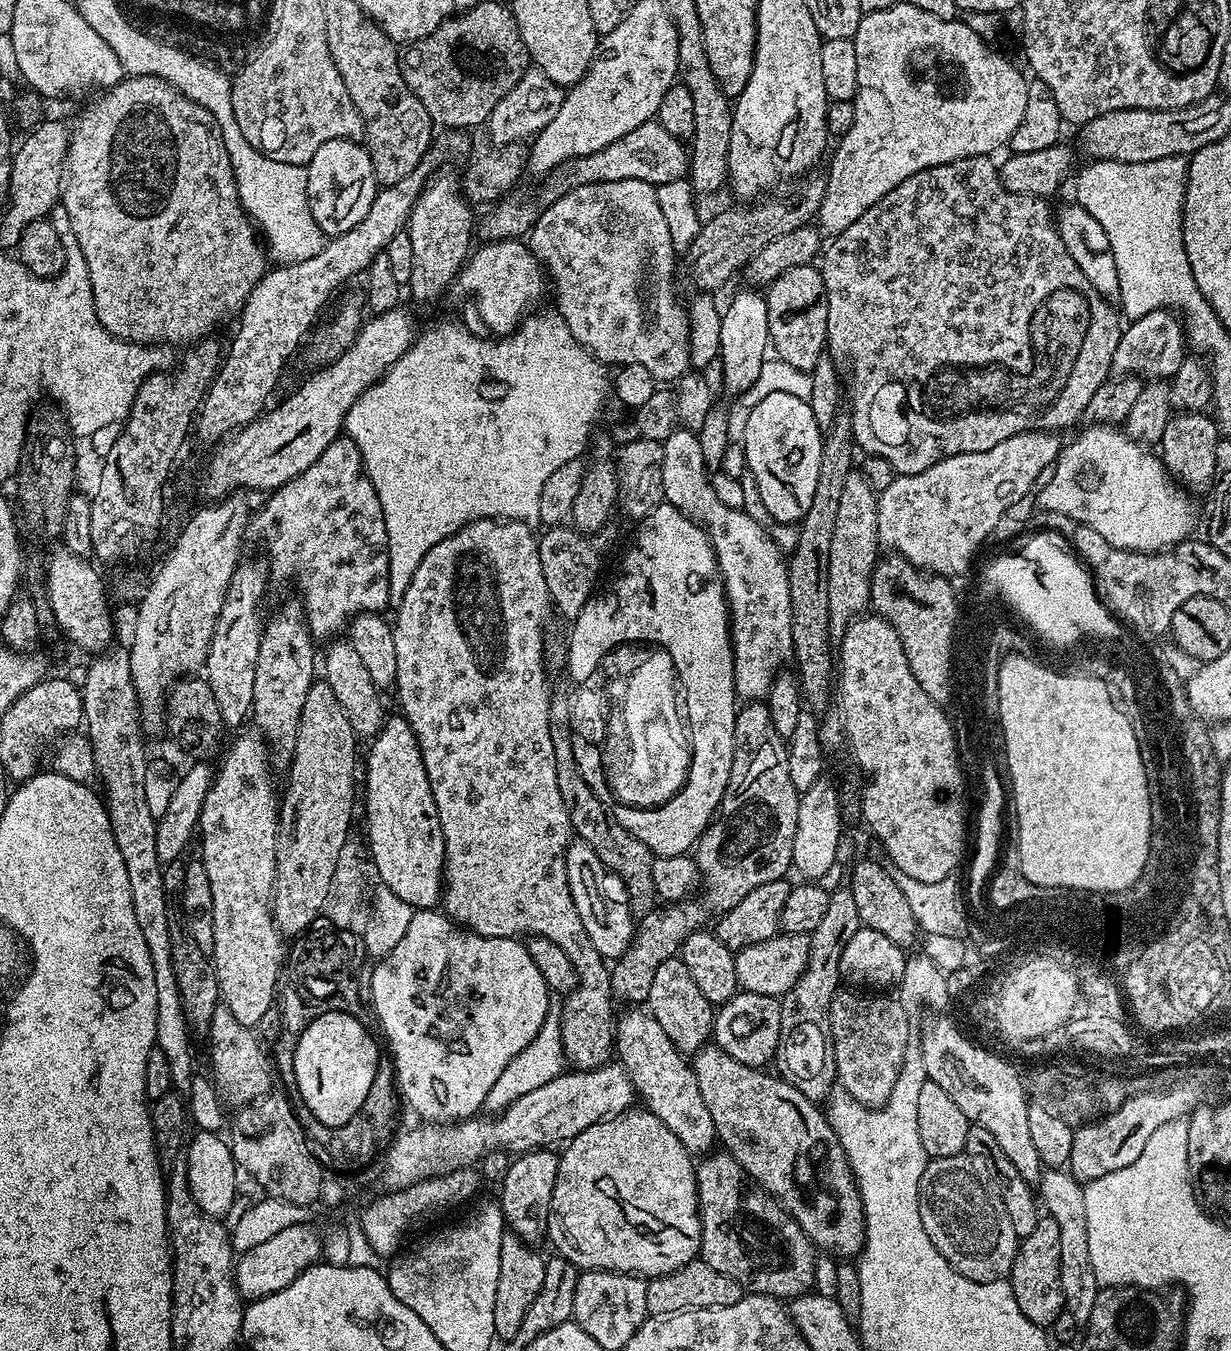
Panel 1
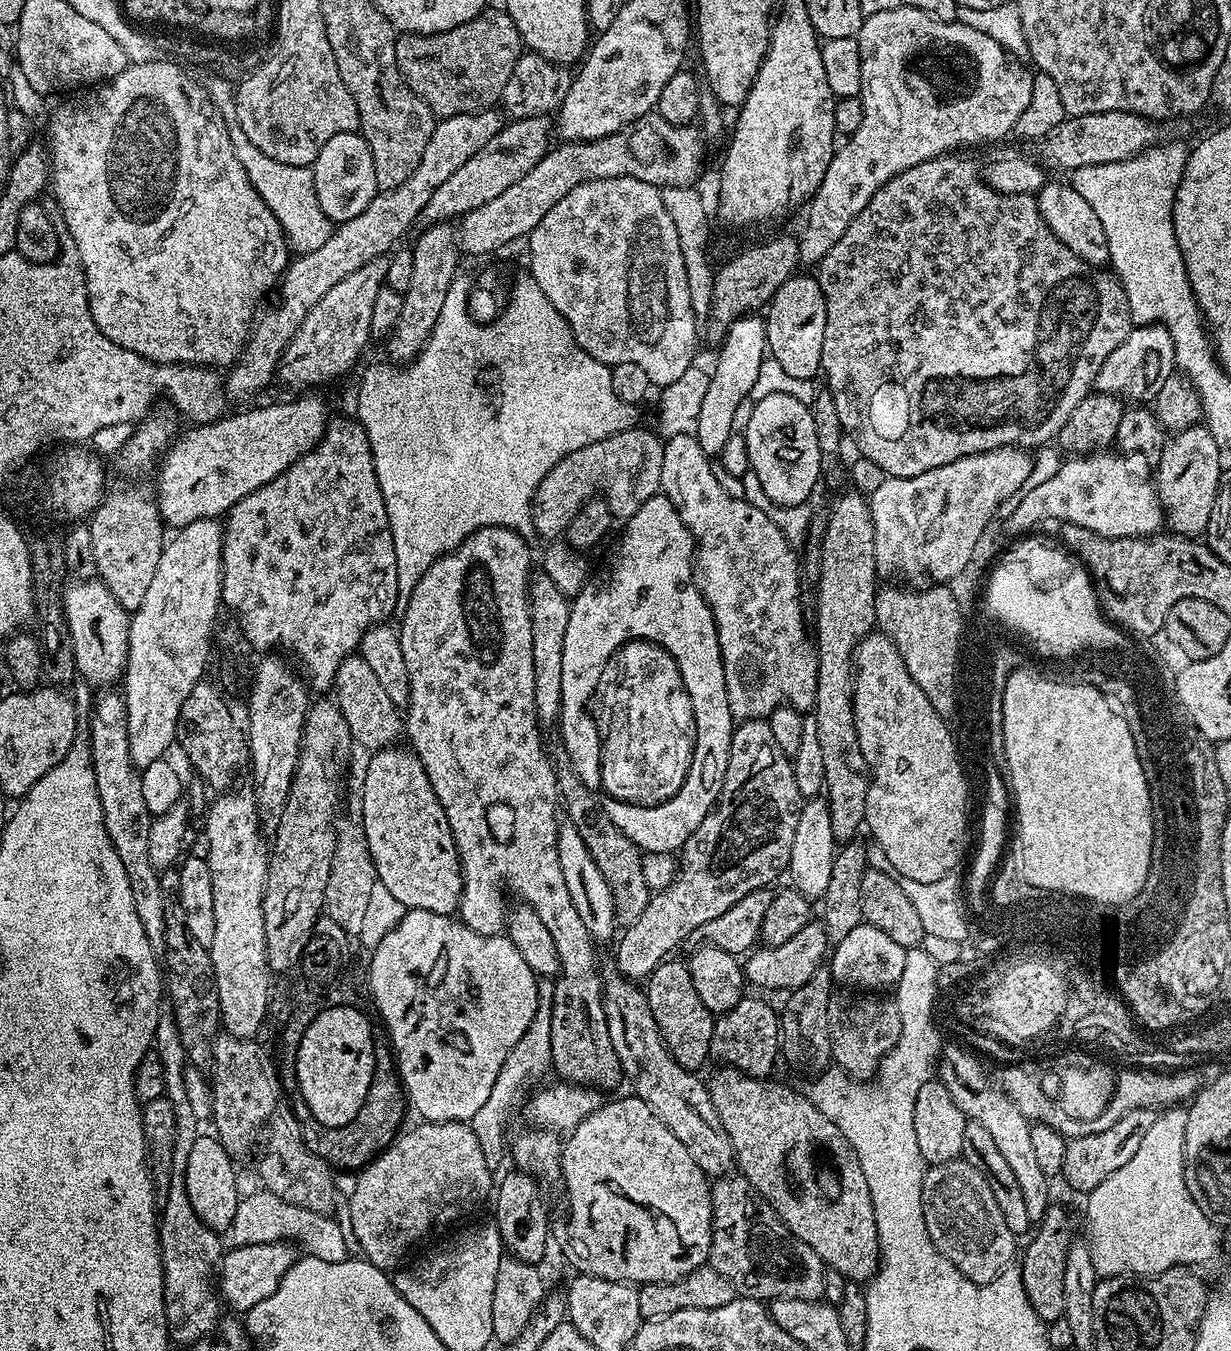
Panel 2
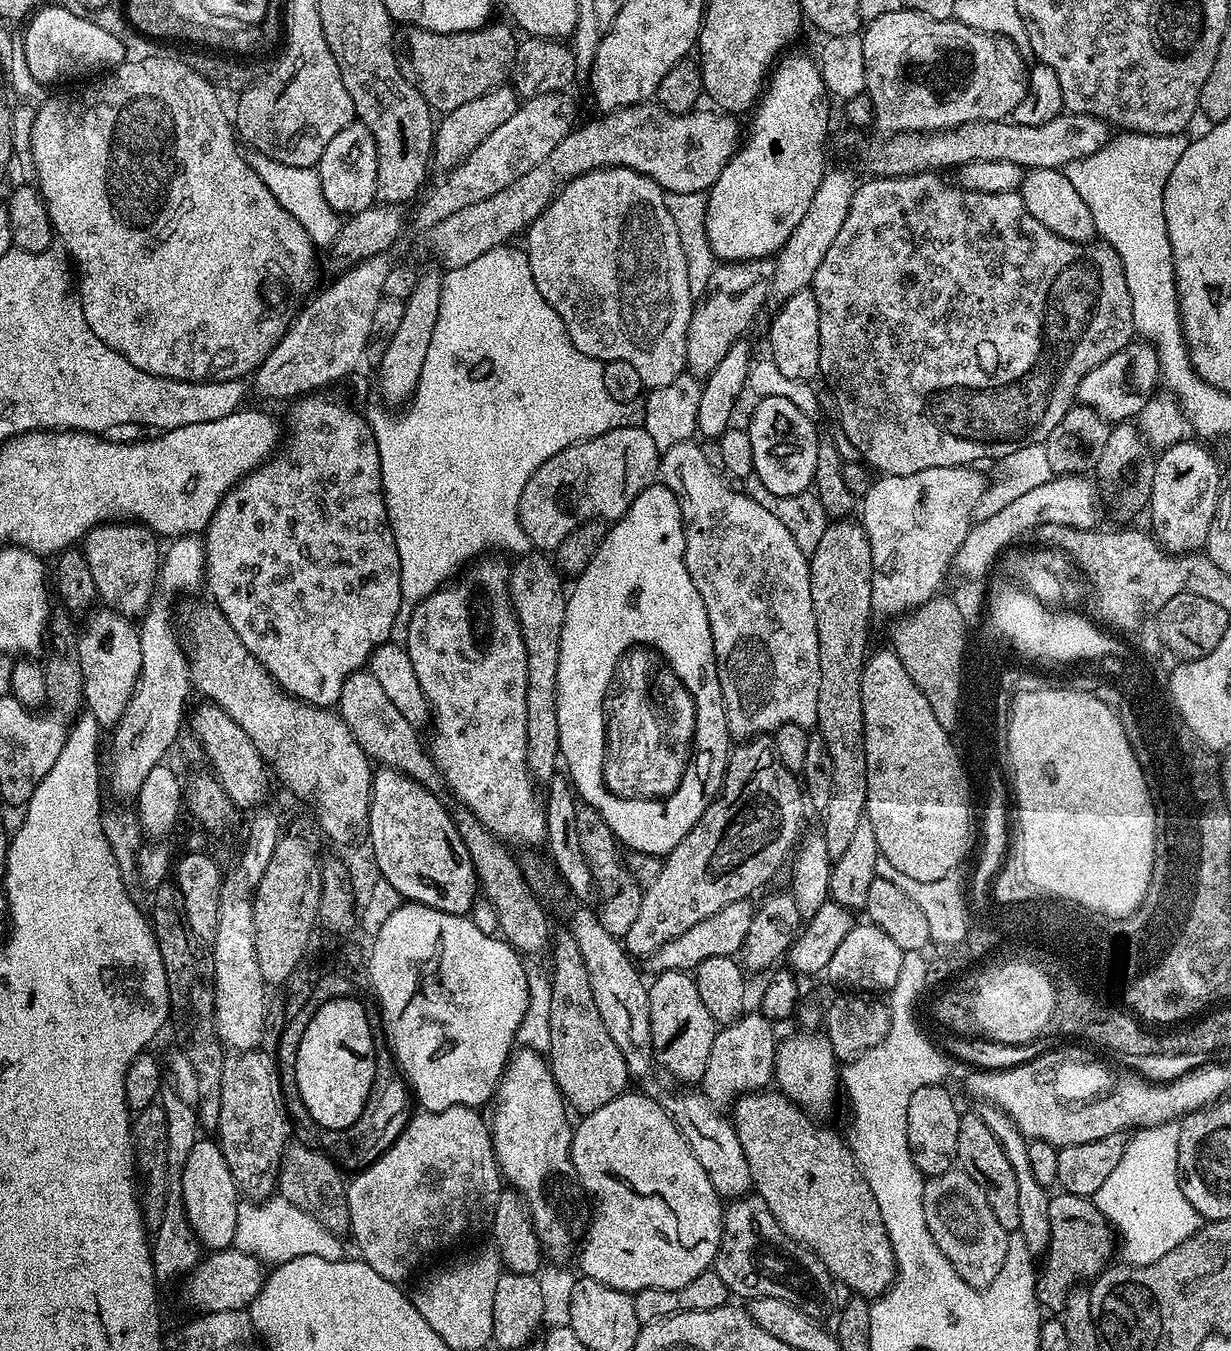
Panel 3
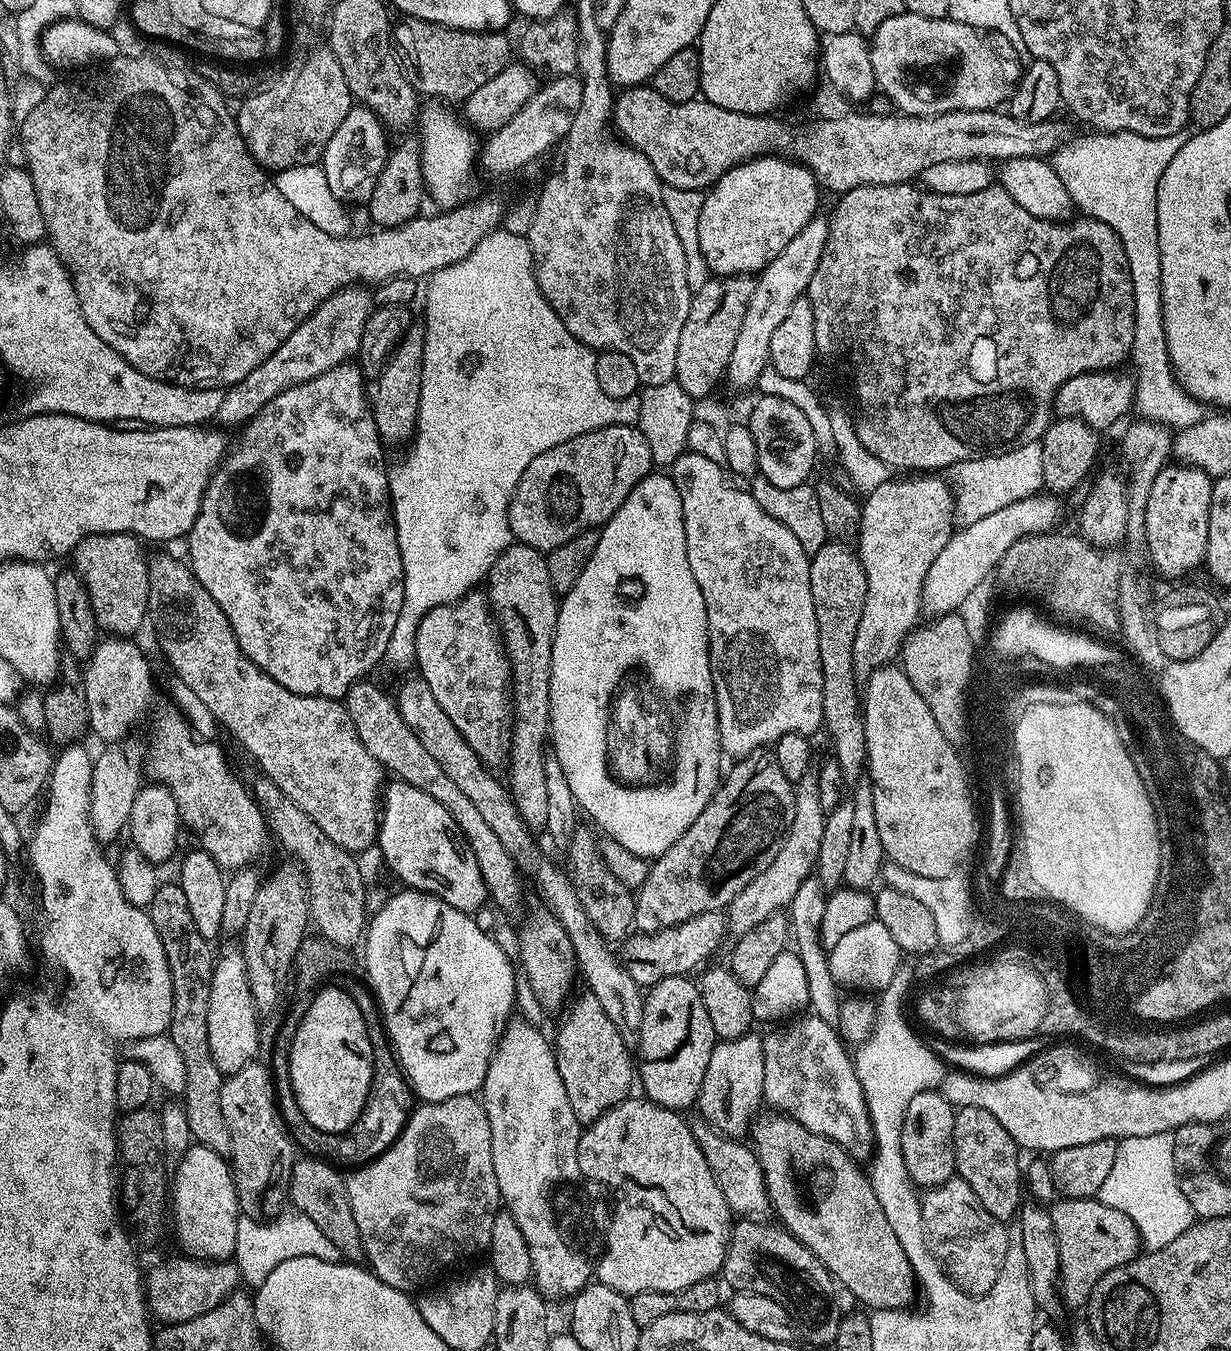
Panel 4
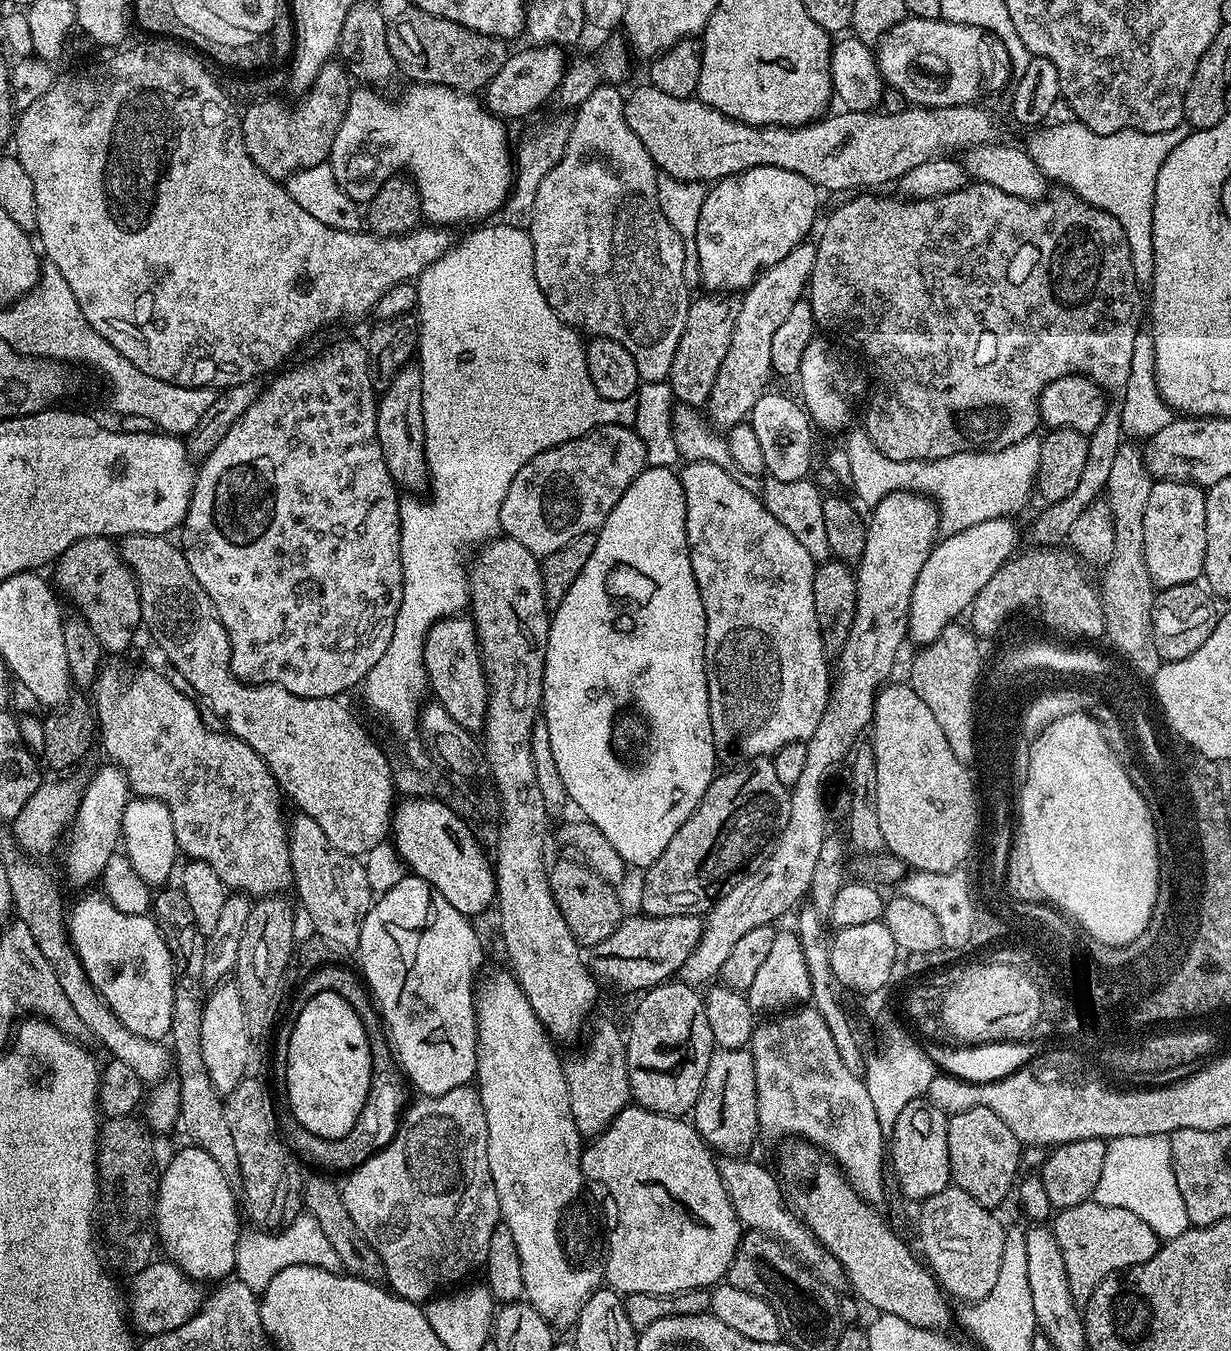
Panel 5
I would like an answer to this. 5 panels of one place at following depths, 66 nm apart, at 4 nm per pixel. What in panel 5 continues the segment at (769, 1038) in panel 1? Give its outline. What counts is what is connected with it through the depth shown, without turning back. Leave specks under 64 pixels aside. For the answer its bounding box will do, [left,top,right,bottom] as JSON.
[690,1048,761,1157]

